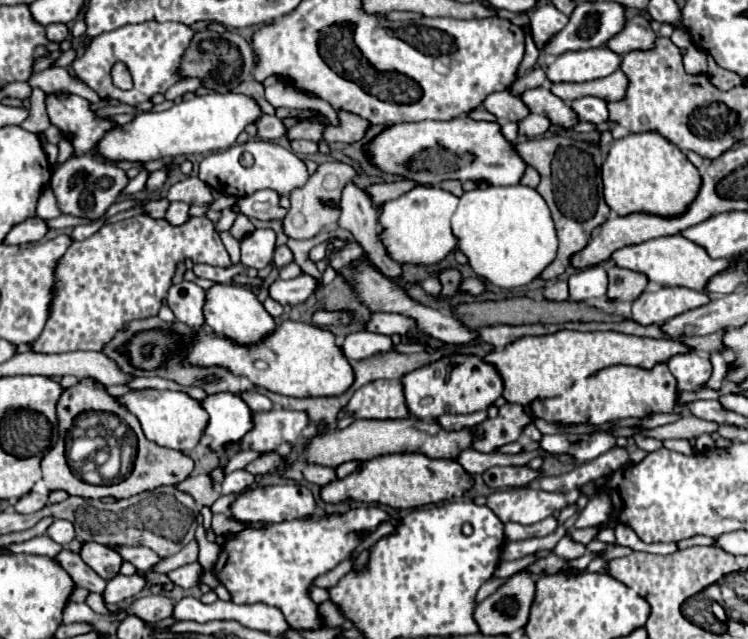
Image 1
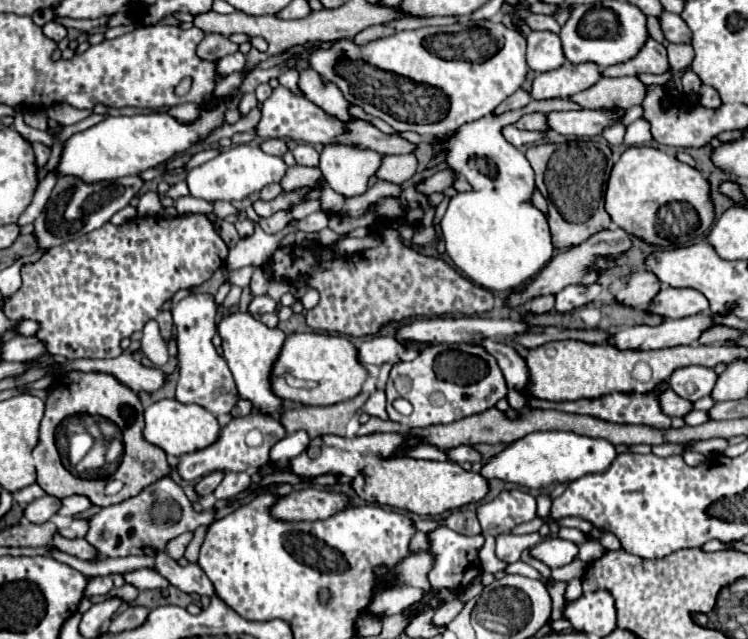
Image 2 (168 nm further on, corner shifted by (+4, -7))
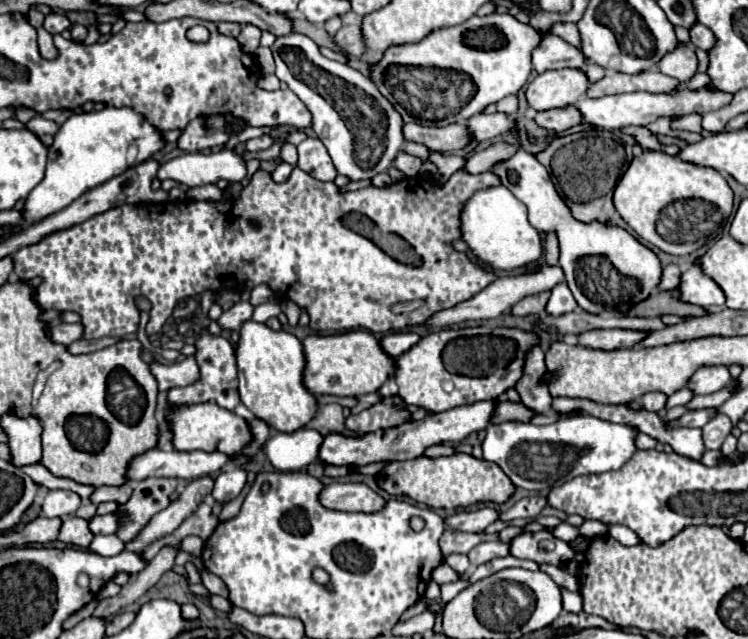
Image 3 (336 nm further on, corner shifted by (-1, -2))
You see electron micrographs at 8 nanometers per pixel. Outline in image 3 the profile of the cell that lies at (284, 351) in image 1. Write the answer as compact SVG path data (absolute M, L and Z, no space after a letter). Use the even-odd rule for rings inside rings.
M366 330L334 334L334 336L308 336L304 340L306 370L304 384L314 394L332 394L332 396L352 396L370 394L380 390L388 380L390 372L396 368L394 358L390 358L374 334Z

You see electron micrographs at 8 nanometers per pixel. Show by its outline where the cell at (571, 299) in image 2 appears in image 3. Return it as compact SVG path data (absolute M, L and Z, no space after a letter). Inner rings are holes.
M560 282L552 288L552 294L550 294L550 300L546 304L546 314L550 316L562 316L562 314L568 314L576 308L576 302L572 298L572 292L568 290L566 282Z

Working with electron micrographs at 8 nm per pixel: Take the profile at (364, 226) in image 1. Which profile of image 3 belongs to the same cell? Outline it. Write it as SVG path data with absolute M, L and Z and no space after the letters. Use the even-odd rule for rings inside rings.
M298 32L278 36L276 42L270 46L270 50L274 54L278 80L286 82L288 88L310 110L312 130L316 132L316 136L322 140L328 154L332 156L338 174L344 174L350 180L366 180L366 178L374 178L380 172L386 172L388 166L392 164L392 160L396 158L396 154L404 146L404 134L402 134L404 122L402 122L402 116L392 106L392 102L380 94L380 90L376 88L372 78L364 76L362 72L358 72L346 64L328 60L326 56L320 54L314 40L310 40L308 36L298 34Z

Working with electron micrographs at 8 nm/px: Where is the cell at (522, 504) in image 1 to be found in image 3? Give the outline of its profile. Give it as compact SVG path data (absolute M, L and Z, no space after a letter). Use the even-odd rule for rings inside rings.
M478 508L474 512L456 512L448 514L444 518L446 528L458 530L458 532L482 532L486 526L490 526L498 518L496 510L492 508Z

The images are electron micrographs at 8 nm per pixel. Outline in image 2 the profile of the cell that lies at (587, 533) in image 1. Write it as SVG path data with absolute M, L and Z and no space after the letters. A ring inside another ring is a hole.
M559 537L555 539L547 539L537 543L535 547L531 547L531 555L535 559L541 559L545 565L549 565L551 569L555 567L563 567L567 563L571 563L579 553L579 547L571 541L563 541Z

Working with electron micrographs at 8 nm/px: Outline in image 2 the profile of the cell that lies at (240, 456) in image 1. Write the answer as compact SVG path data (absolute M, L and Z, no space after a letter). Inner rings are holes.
M215 471L215 473L209 473L207 477L203 477L197 485L195 485L195 491L199 493L199 495L209 495L209 493L213 493L215 491L215 487L223 481L223 471Z

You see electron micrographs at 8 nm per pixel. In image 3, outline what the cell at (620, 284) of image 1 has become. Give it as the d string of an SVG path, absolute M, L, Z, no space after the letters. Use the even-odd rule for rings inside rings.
M676 264L664 266L664 278L660 282L660 288L664 290L676 290L680 286L680 268Z

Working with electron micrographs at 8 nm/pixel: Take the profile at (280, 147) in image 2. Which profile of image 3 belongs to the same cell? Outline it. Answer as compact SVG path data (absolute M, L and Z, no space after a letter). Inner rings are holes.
M266 134L266 136L260 136L260 138L252 138L246 142L246 150L252 150L252 152L258 152L258 150L266 150L272 146L272 136Z

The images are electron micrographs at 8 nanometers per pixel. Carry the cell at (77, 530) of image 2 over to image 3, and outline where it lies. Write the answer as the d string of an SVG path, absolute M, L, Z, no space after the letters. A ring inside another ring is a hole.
M112 512L106 516L94 516L90 520L90 530L94 534L116 534L120 528L120 520L122 520L120 512Z

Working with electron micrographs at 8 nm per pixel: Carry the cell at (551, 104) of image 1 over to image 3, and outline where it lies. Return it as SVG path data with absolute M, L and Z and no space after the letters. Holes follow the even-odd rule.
M706 84L704 88L690 90L690 88L680 88L676 94L648 94L648 92L632 92L632 94L618 94L618 96L604 96L604 98L584 98L576 106L584 114L584 122L596 126L596 128L606 128L606 130L618 130L622 126L630 124L640 124L648 126L656 122L660 116L670 116L670 118L682 118L686 114L706 114L710 110L718 110L726 104L732 102L730 92L722 92L718 88L712 88Z

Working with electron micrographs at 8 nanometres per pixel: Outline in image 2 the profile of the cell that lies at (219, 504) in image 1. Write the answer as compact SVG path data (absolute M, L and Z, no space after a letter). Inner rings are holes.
M163 477L155 481L151 487L143 489L137 497L105 507L87 521L89 521L89 531L85 539L103 557L127 557L127 555L153 557L155 553L165 551L167 543L179 537L181 533L195 531L199 525L211 525L215 521L215 511L213 507L207 507L205 511L197 513L191 501L181 491L181 487L171 477Z

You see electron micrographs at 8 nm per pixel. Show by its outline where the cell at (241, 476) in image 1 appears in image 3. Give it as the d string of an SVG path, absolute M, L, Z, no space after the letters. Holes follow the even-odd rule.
M226 466L222 470L222 474L214 480L214 490L212 490L212 498L220 504L226 504L230 500L234 500L242 488L246 486L246 472L242 466Z

